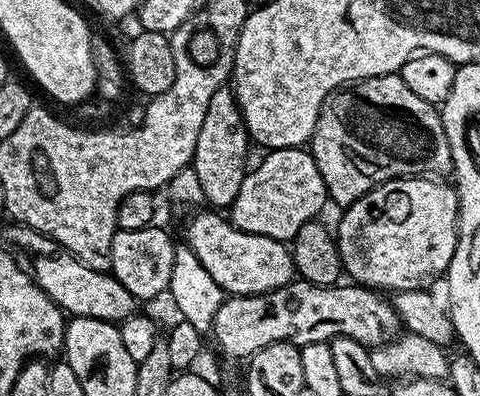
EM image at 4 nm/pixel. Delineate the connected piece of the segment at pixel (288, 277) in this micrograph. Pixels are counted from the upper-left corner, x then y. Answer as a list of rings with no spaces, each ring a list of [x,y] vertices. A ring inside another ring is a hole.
[[[206,212],[210,213],[194,213],[191,215],[190,222],[186,225],[186,241],[184,241],[184,245],[185,248],[193,251],[196,259],[200,259],[200,264],[204,266],[204,271],[208,271],[208,275],[212,275],[212,279],[216,279],[216,283],[222,288],[223,294],[235,297],[260,295],[268,291],[276,291],[290,281],[295,280],[294,254],[287,242],[277,241],[268,235],[245,233],[236,226],[231,225],[221,212]]]

